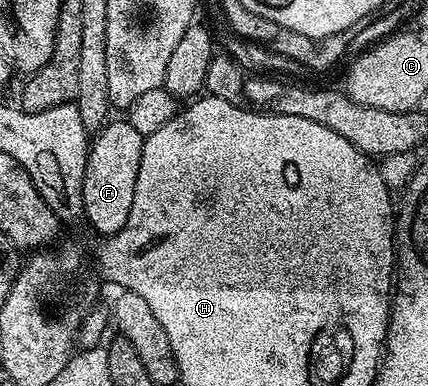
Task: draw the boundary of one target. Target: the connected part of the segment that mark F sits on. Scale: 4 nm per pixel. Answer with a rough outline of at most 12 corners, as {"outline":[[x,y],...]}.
{"outline":[[110,120],[80,176],[92,227],[119,233],[143,150],[128,120]]}

